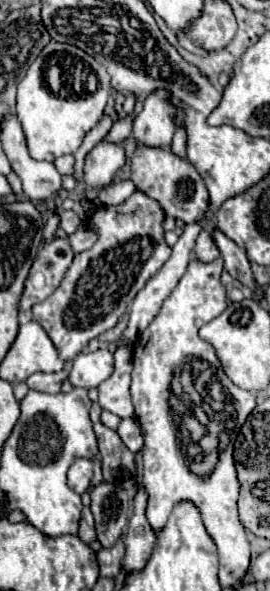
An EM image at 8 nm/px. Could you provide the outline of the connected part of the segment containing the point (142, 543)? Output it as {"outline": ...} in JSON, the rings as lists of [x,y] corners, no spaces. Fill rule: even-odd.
{"outline":[[[137,484],[137,492],[133,498],[133,514],[129,518],[127,534],[125,534],[123,568],[127,570],[127,574],[143,570],[147,560],[151,558],[151,552],[155,546],[155,532],[147,522],[145,506],[147,506],[145,486]]]}

